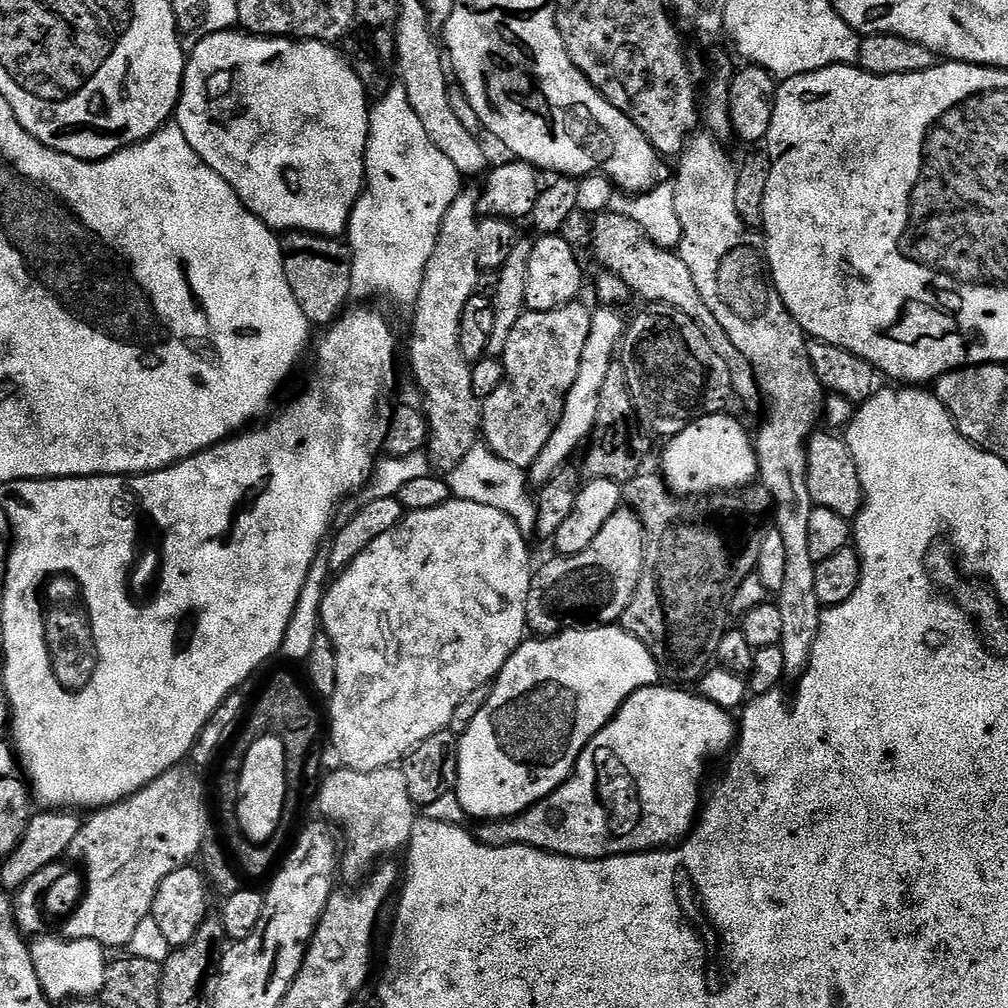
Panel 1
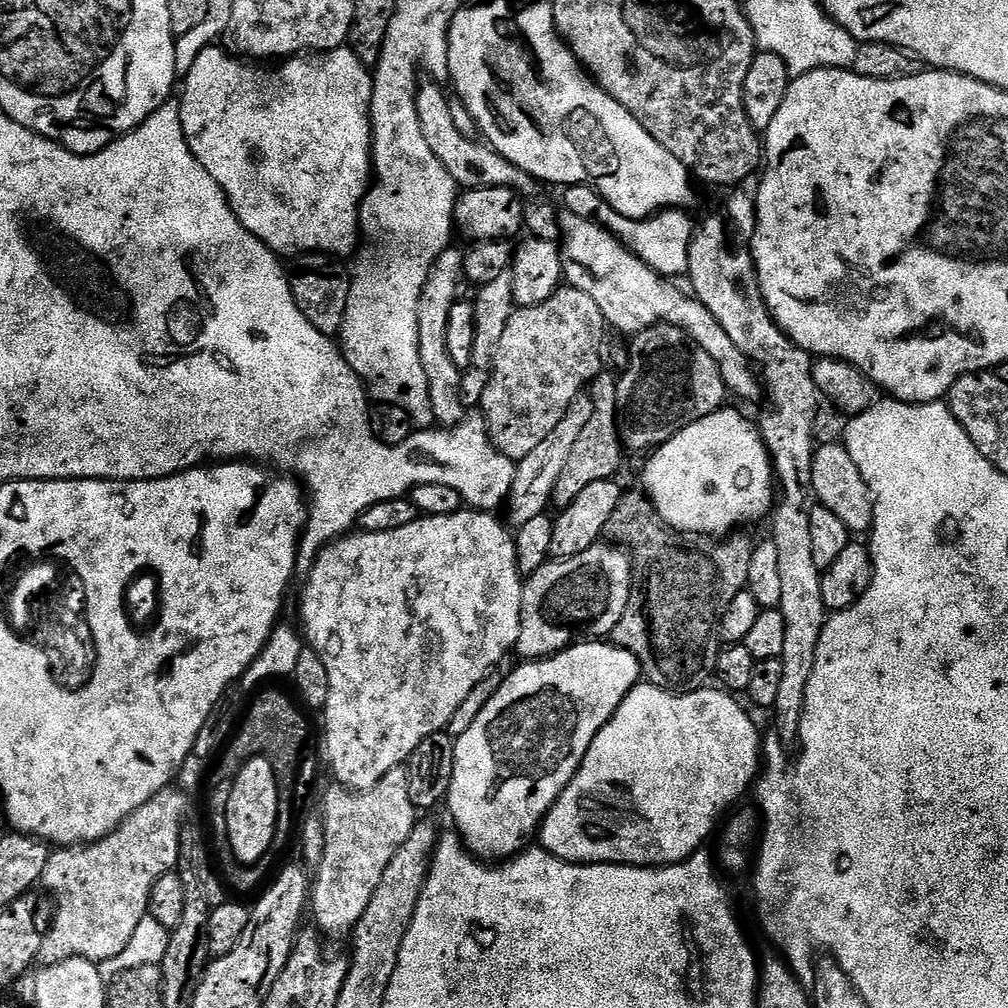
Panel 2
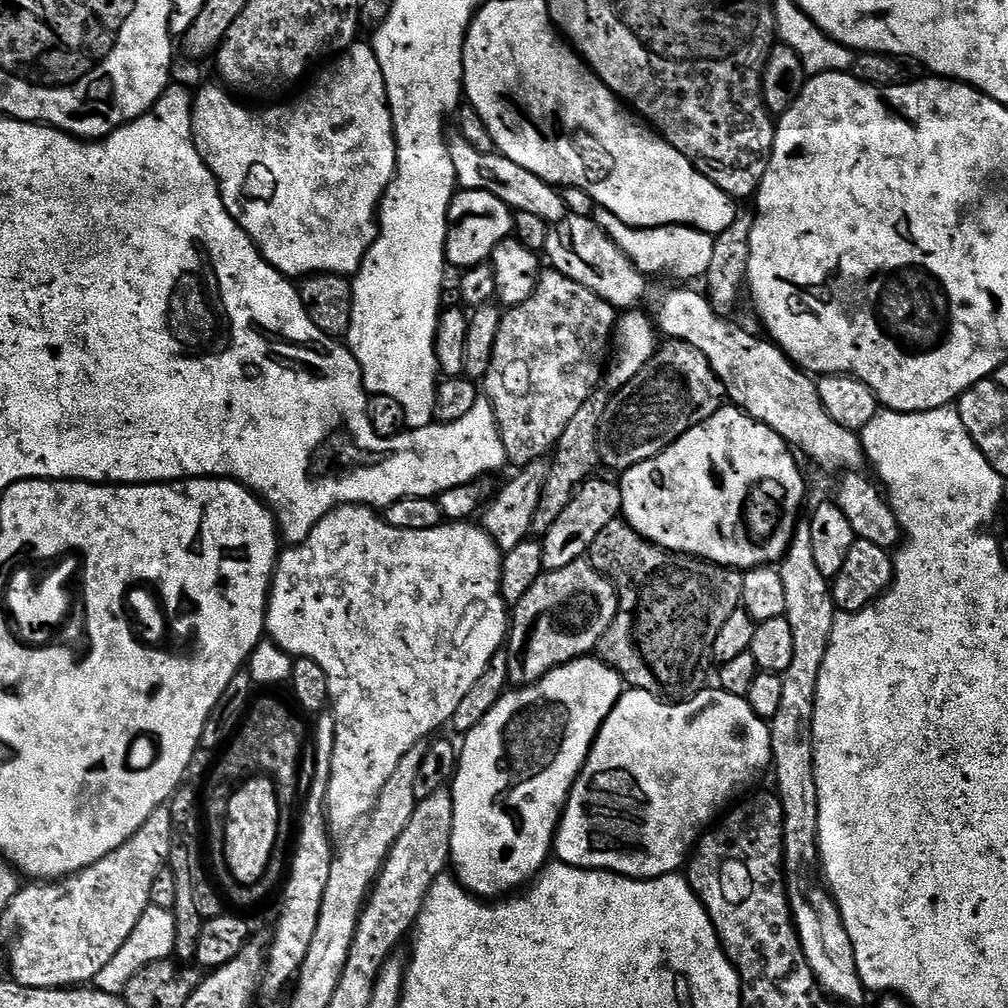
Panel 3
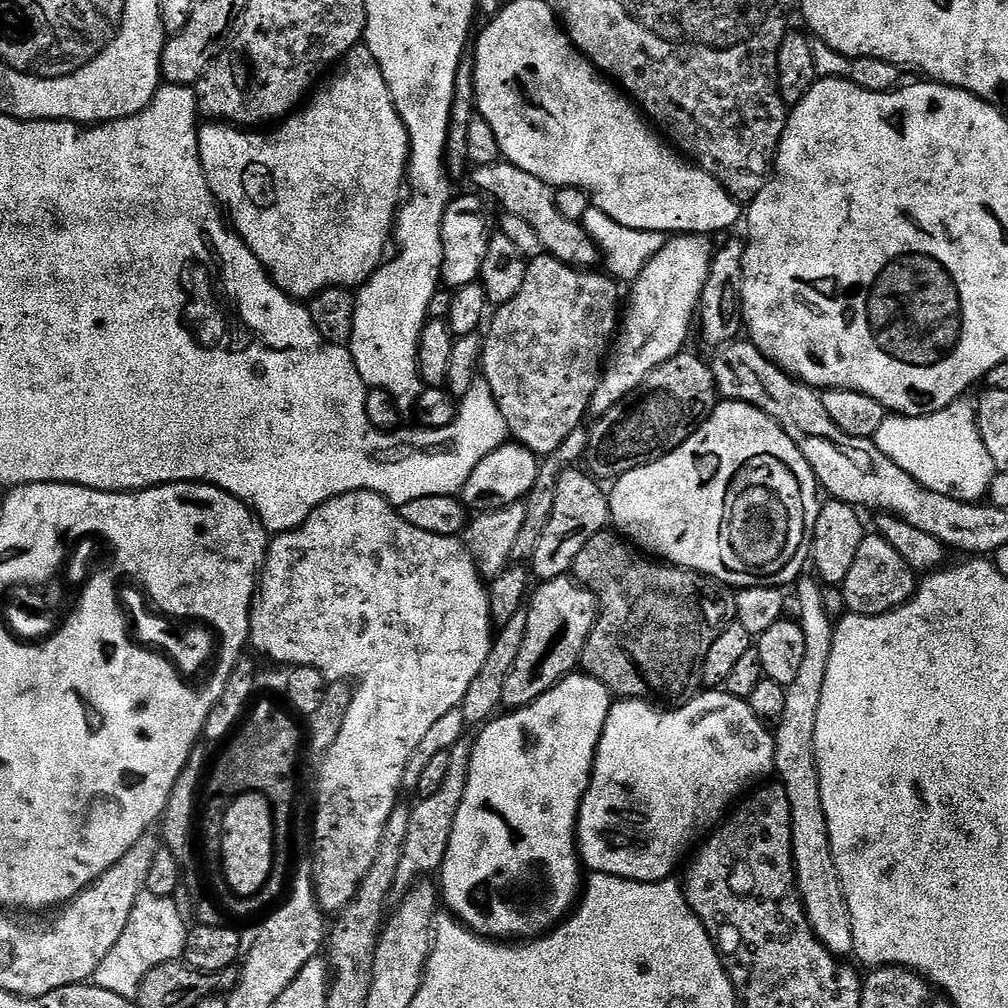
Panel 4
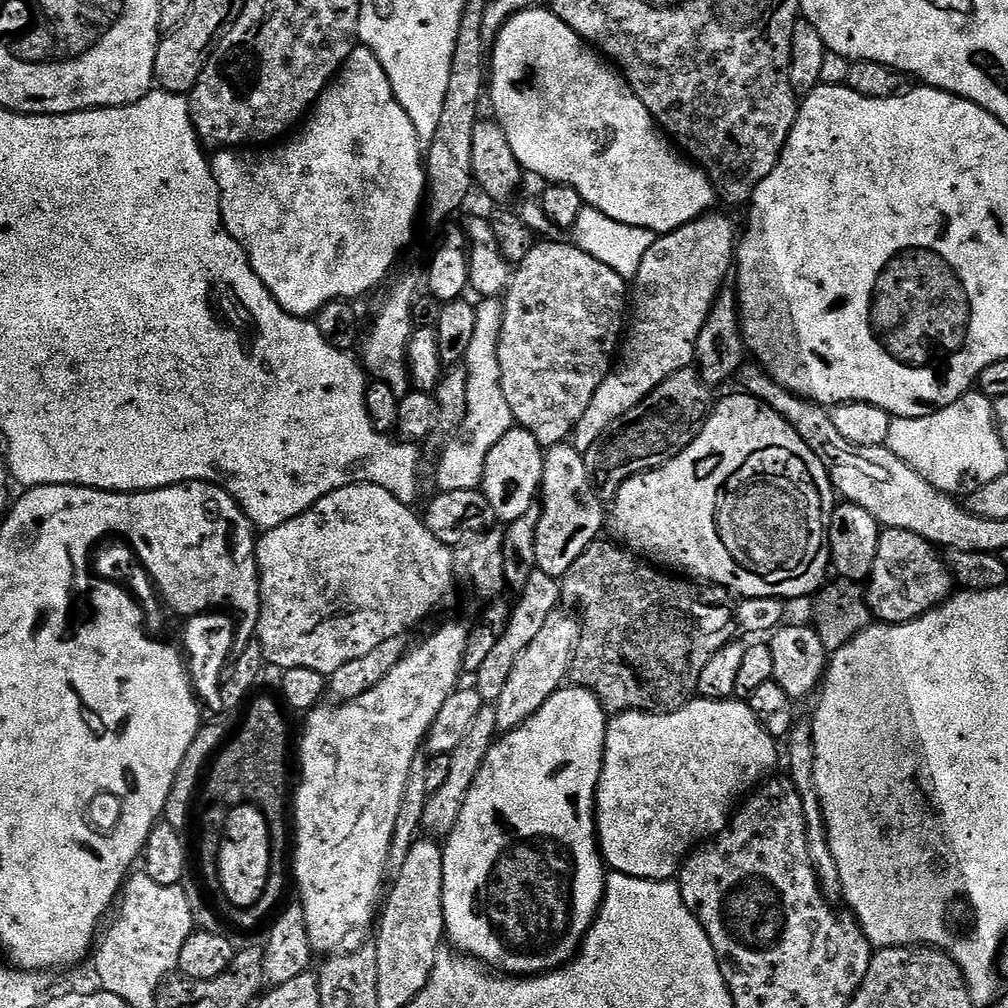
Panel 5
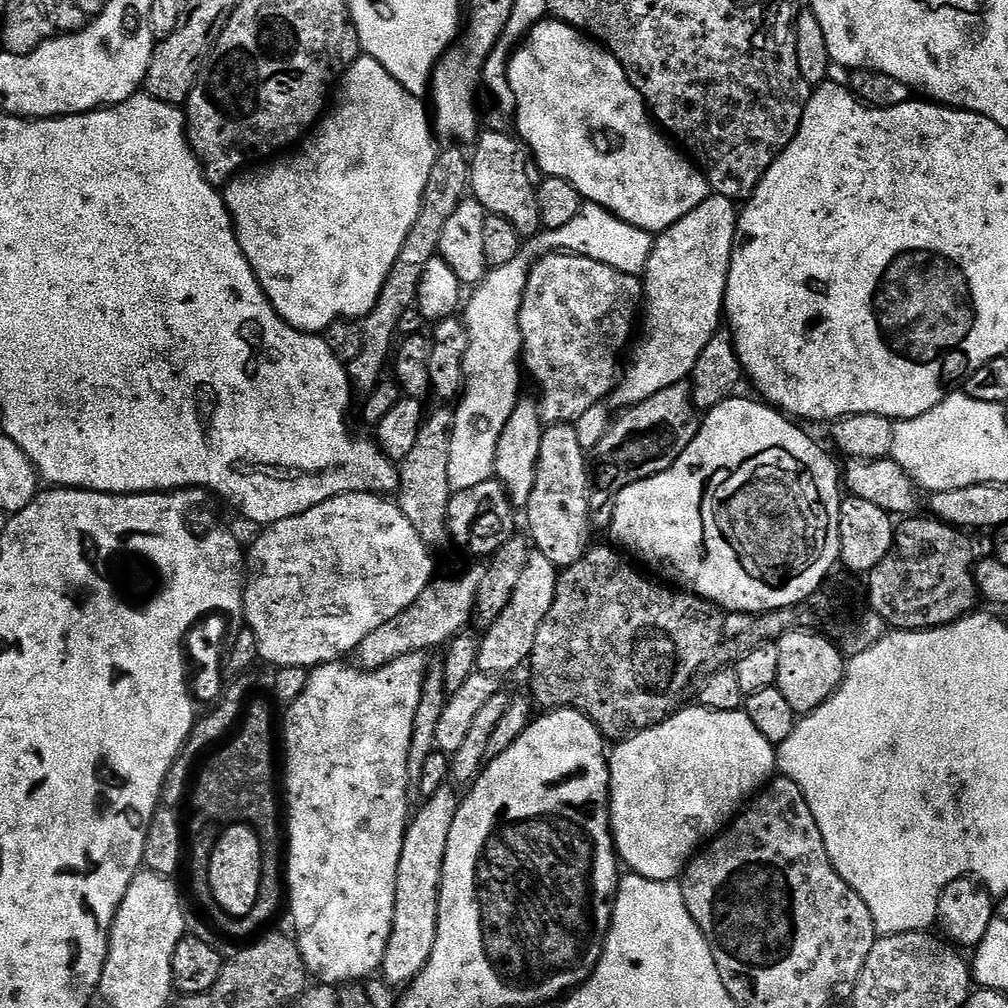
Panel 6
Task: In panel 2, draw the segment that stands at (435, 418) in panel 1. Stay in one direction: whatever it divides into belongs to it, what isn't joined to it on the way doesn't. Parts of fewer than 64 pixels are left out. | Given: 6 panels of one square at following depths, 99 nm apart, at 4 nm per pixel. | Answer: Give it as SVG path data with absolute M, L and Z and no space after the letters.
M455 246L445 248L428 275L418 312L422 370L426 370L426 382L430 386L430 402L436 415L436 424L440 426L459 424L466 415L466 405L460 398L462 369L454 364L454 358L450 358L450 350L446 346L446 326L450 323L450 312L461 295L460 284L465 283L464 255L465 253Z

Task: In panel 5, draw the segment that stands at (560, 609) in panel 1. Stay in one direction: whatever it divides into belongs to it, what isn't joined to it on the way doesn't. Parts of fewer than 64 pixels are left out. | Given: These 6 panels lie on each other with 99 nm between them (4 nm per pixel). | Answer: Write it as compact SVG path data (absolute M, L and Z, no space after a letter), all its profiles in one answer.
M554 610L543 620L534 640L518 654L518 662L514 662L514 670L510 670L506 686L502 686L502 694L494 701L497 733L512 732L525 724L565 683L572 654L576 651L576 640L580 637L580 624L575 615L560 611Z

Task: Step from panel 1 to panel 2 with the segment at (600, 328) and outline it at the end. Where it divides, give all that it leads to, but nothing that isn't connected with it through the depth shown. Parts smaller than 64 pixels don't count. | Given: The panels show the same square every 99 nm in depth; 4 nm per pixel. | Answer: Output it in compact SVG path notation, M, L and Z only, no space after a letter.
M581 394L572 403L570 410L566 410L562 422L558 422L558 426L554 426L551 434L531 454L526 454L526 458L522 458L516 464L514 486L506 501L506 509L508 508L506 520L513 529L526 526L526 522L531 522L533 518L543 516L549 511L554 486L558 486L558 478L561 477L566 461L570 458L574 442L578 442L583 427L586 426L586 422L590 422L590 414L594 414L594 402L591 395Z

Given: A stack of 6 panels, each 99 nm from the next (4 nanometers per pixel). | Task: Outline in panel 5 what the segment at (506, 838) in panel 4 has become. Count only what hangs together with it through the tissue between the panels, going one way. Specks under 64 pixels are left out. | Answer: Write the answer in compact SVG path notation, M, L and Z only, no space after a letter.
M564 686L525 724L493 743L454 830L442 844L444 931L455 951L516 978L563 968L579 952L604 900L606 865L596 835L596 787L604 765L608 721L593 692Z

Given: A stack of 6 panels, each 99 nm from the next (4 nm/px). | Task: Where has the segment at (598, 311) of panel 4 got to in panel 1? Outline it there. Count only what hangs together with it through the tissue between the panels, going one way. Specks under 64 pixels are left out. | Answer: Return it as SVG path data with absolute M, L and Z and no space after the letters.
M573 302L545 312L525 311L524 316L518 318L514 330L510 330L510 342L506 342L502 357L502 386L498 386L494 394L483 397L480 413L483 443L502 462L510 462L510 466L527 470L532 467L534 458L542 454L542 446L550 442L550 434L554 434L558 418L562 418L566 394L570 394L570 386L574 386L574 378L578 378L578 362L582 360L582 349L590 336L591 321L592 312L584 309L580 302Z

